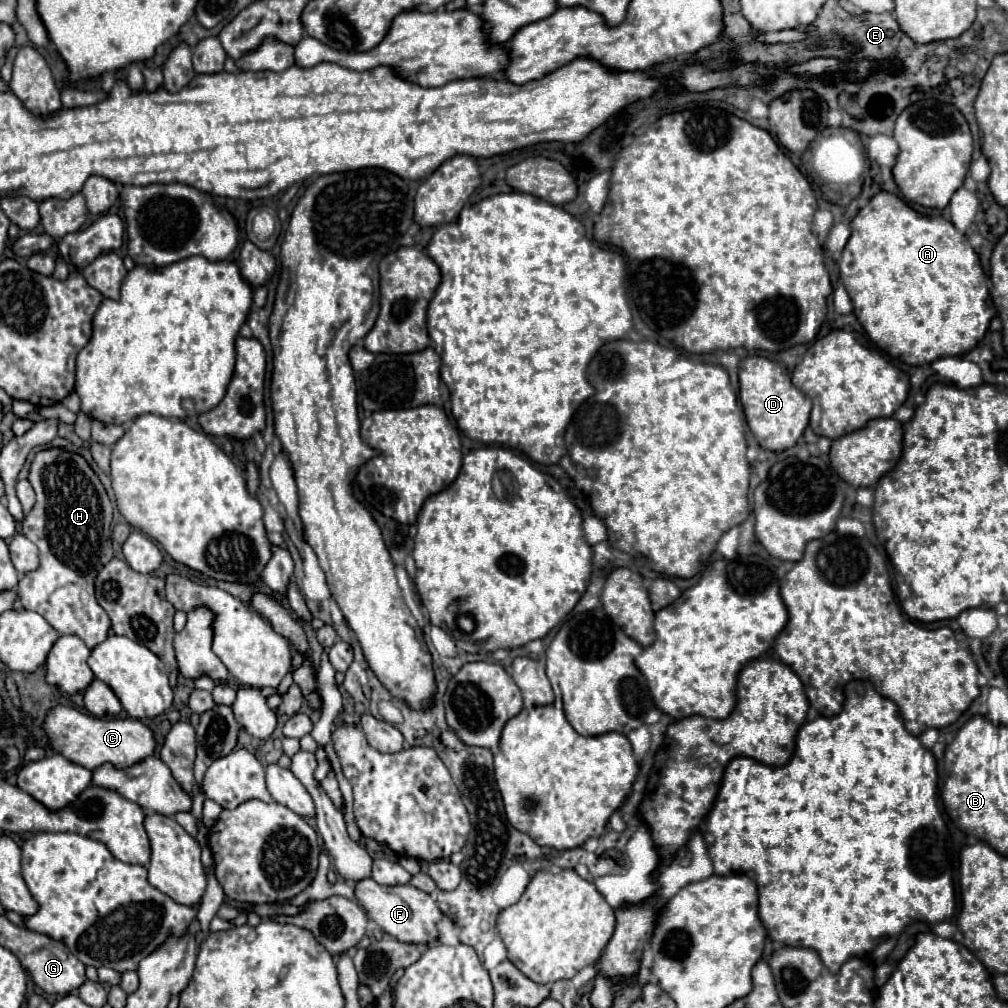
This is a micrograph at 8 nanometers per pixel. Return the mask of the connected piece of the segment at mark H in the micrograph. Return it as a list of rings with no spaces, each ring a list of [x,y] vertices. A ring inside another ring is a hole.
[[[45,448],[35,454],[29,476],[37,502],[27,512],[23,520],[23,534],[37,544],[39,548],[39,568],[21,576],[17,584],[17,598],[25,610],[33,610],[41,614],[59,634],[75,634],[79,636],[87,648],[95,648],[109,636],[111,620],[107,612],[97,604],[95,598],[95,576],[99,570],[113,558],[111,548],[111,518],[113,518],[113,504],[97,478],[91,470],[87,460],[77,452],[67,452],[63,448]]]

